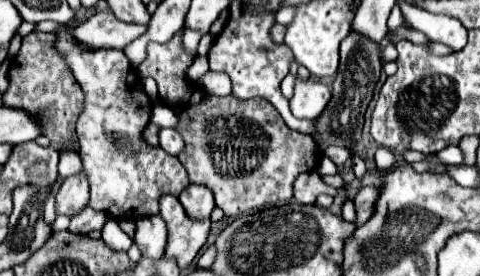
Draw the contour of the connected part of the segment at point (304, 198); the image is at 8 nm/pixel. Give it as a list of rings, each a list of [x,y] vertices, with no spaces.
[[[315,171],[309,173],[301,173],[301,177],[297,177],[297,183],[293,183],[293,197],[307,205],[307,203],[315,203],[315,197],[327,193],[327,195],[337,195],[337,189],[327,185]]]

